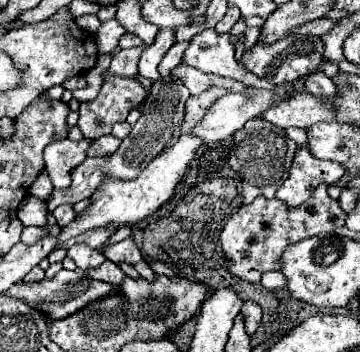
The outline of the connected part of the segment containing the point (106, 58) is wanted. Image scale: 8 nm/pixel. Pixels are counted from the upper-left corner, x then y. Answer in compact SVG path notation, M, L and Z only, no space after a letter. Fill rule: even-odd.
M105 54L98 57L96 65L87 71L85 76L88 86L83 90L74 90L73 97L81 102L92 100L98 95L103 84L103 75L112 61L112 55Z

